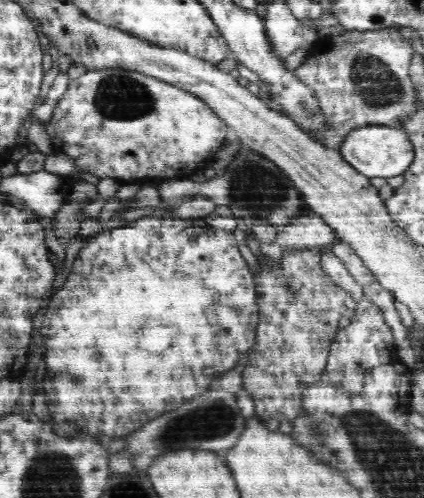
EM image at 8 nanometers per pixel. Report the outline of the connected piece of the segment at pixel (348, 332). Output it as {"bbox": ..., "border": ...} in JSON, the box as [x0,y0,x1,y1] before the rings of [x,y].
{"bbox":[324,296,399,392],"border":[[[363,296],[355,307],[350,324],[337,330],[335,340],[330,346],[324,375],[326,380],[331,384],[337,384],[339,388],[351,388],[351,392],[359,392],[367,368],[398,361],[398,351],[399,347],[395,344],[392,328],[387,324],[381,307]]]}

